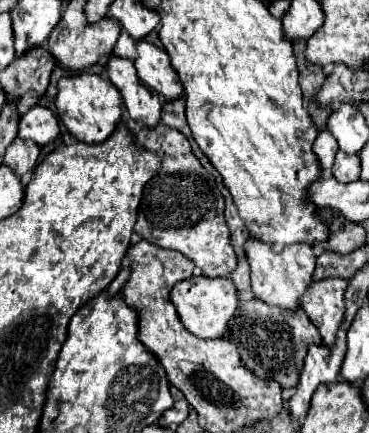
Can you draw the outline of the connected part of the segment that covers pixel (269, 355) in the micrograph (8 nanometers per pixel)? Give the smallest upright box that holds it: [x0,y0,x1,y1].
[230,299,322,387]

